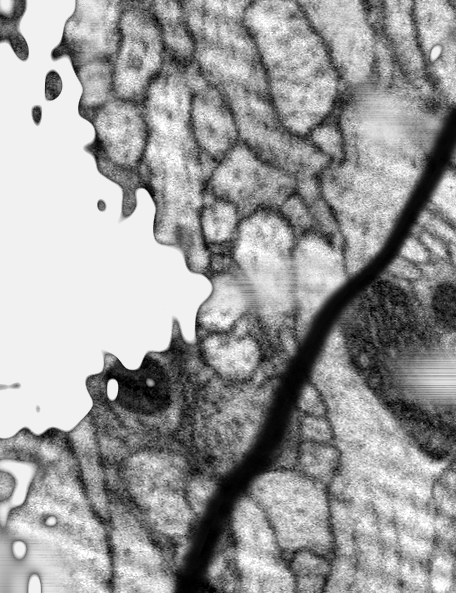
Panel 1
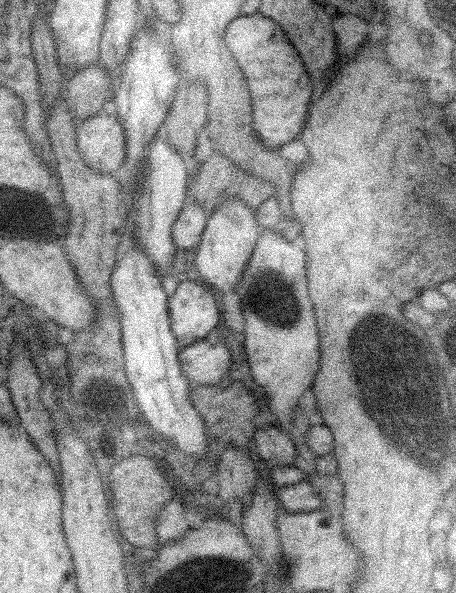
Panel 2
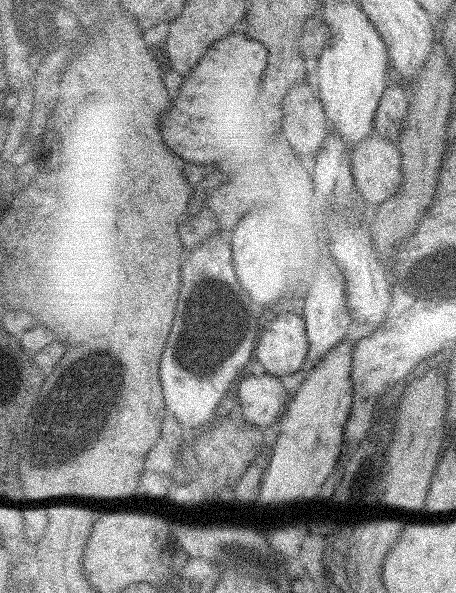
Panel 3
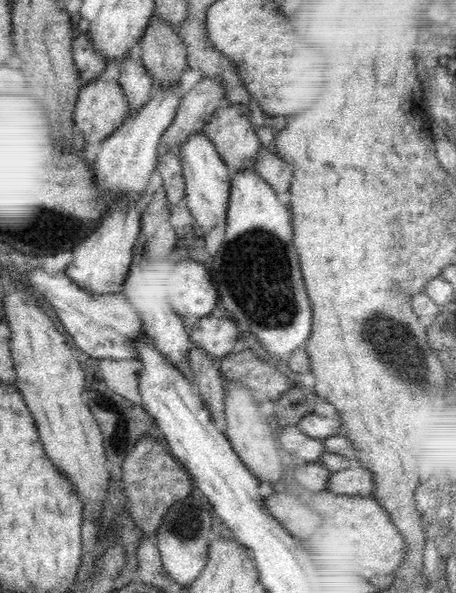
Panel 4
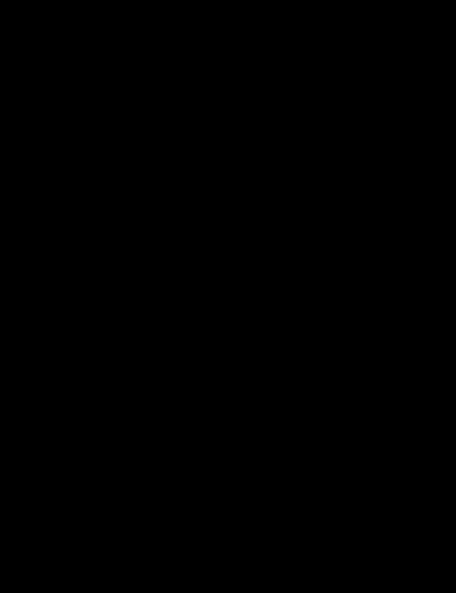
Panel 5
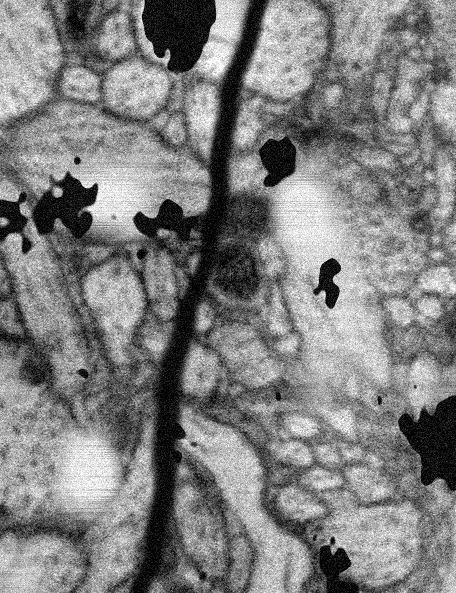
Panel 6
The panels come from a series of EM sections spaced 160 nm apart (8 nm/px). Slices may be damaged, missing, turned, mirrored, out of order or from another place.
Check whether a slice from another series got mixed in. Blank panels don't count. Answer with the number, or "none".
none

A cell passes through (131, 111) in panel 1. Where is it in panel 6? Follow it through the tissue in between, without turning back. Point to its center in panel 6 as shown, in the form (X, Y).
(132, 90)

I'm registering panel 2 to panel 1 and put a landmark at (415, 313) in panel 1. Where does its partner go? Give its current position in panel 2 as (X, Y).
(417, 353)

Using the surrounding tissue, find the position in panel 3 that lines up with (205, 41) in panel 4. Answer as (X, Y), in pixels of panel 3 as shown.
(265, 78)

